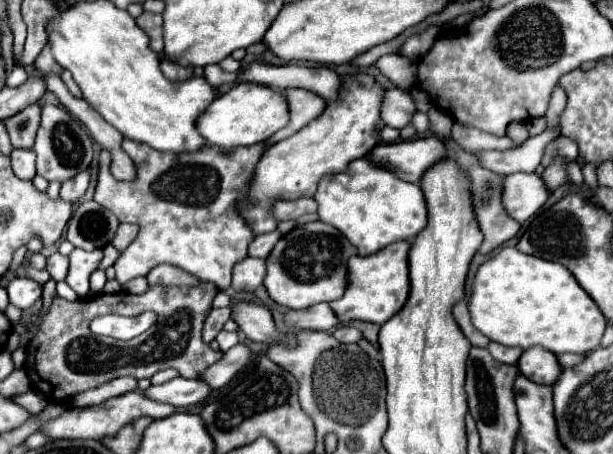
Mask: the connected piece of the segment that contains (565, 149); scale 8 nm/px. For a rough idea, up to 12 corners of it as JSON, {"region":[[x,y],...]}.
{"region":[[558,136],[546,146],[540,164],[548,168],[556,156],[576,160],[578,144]]}

